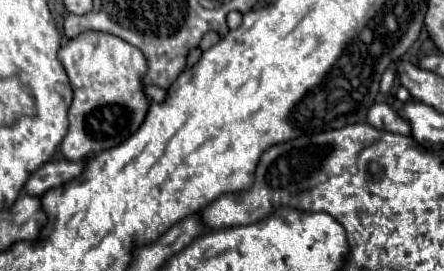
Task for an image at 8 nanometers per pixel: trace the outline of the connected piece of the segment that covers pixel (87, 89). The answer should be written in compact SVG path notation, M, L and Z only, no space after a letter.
M82 33L70 39L58 51L58 59L66 69L72 85L72 105L68 109L68 133L60 145L64 159L80 161L90 153L100 153L122 143L144 121L148 99L142 93L142 75L146 59L140 49L108 33Z

